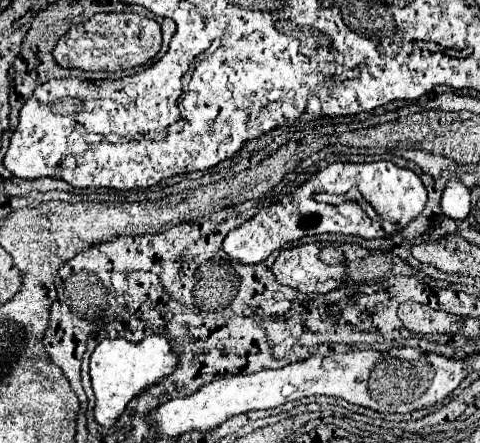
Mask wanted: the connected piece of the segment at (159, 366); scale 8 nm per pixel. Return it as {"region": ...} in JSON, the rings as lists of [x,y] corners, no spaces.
{"region":[[[151,335],[141,343],[127,339],[103,339],[91,353],[91,387],[95,393],[95,419],[103,427],[111,427],[123,413],[127,403],[145,387],[157,385],[157,381],[169,375],[177,365],[177,357],[169,349],[169,341],[161,335]]]}

